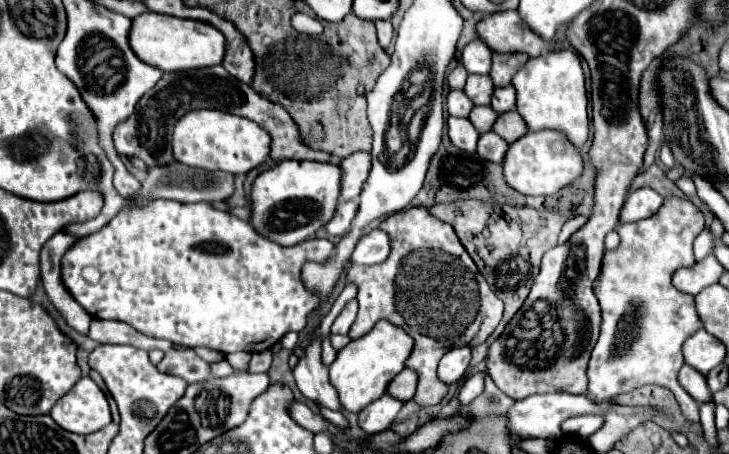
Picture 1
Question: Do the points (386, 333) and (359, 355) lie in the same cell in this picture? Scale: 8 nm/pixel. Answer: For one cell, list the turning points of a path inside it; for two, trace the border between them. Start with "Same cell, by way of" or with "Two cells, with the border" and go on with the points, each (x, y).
Same cell, by way of (371, 343)

